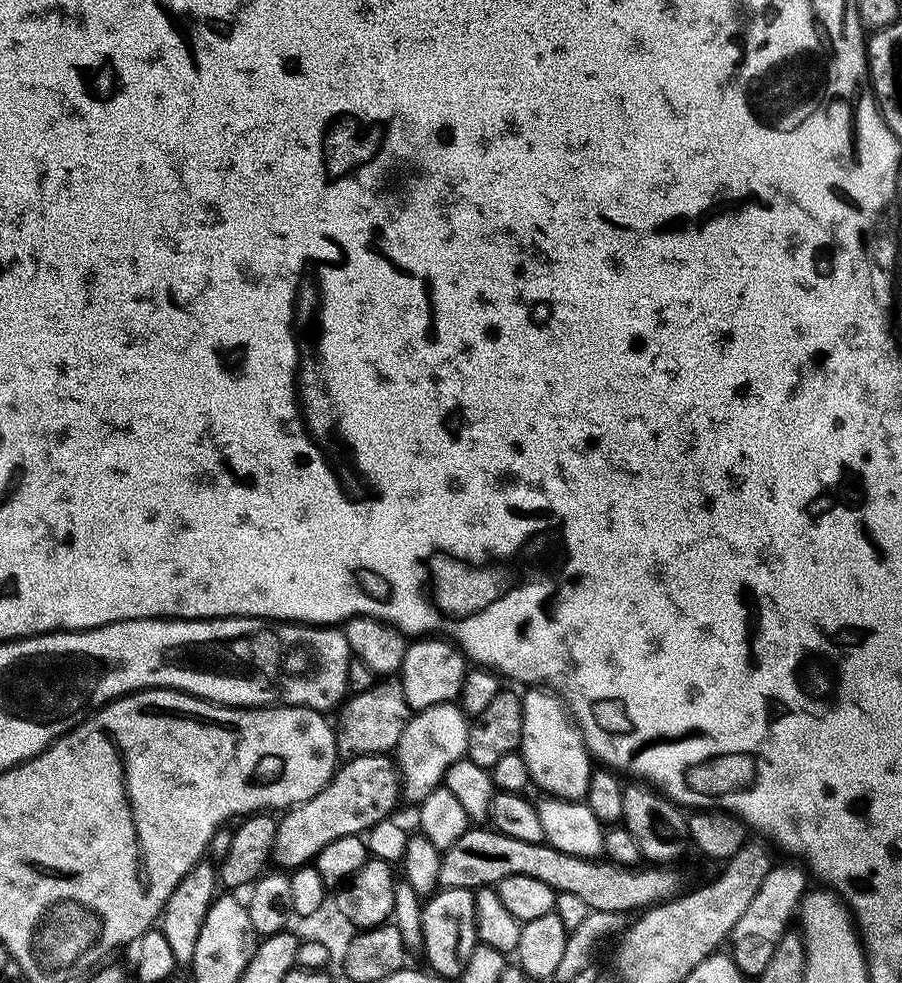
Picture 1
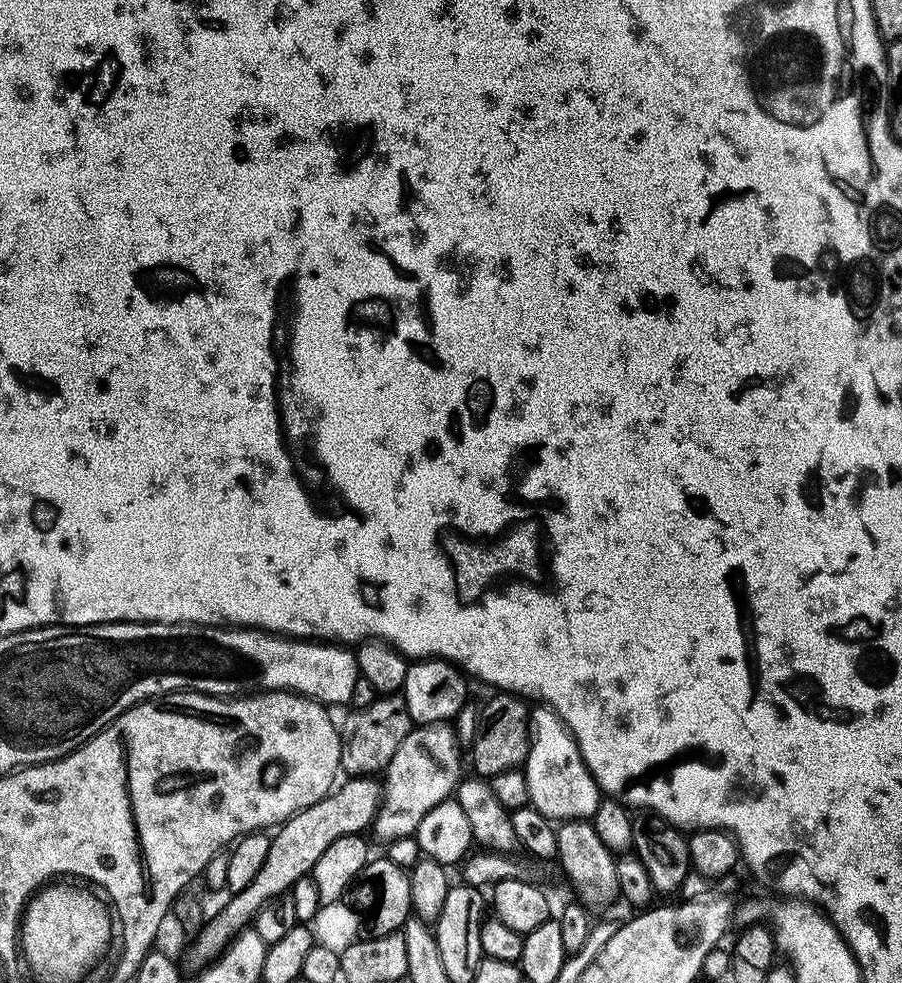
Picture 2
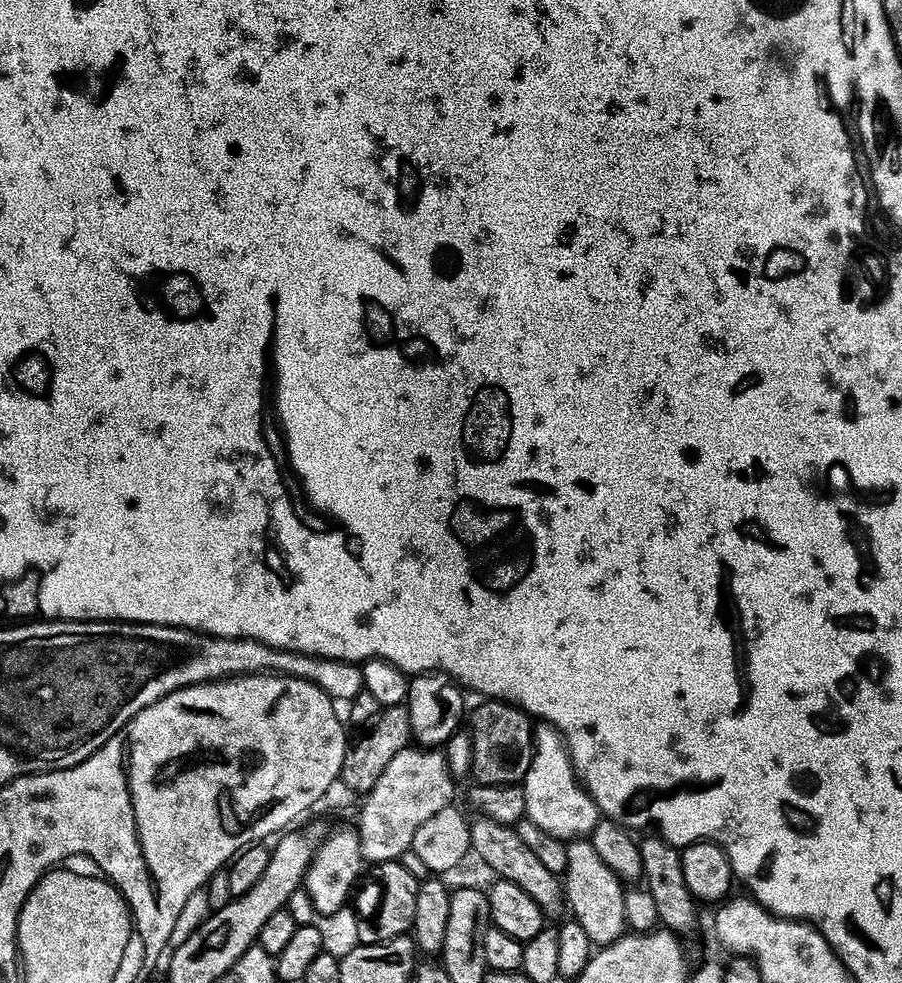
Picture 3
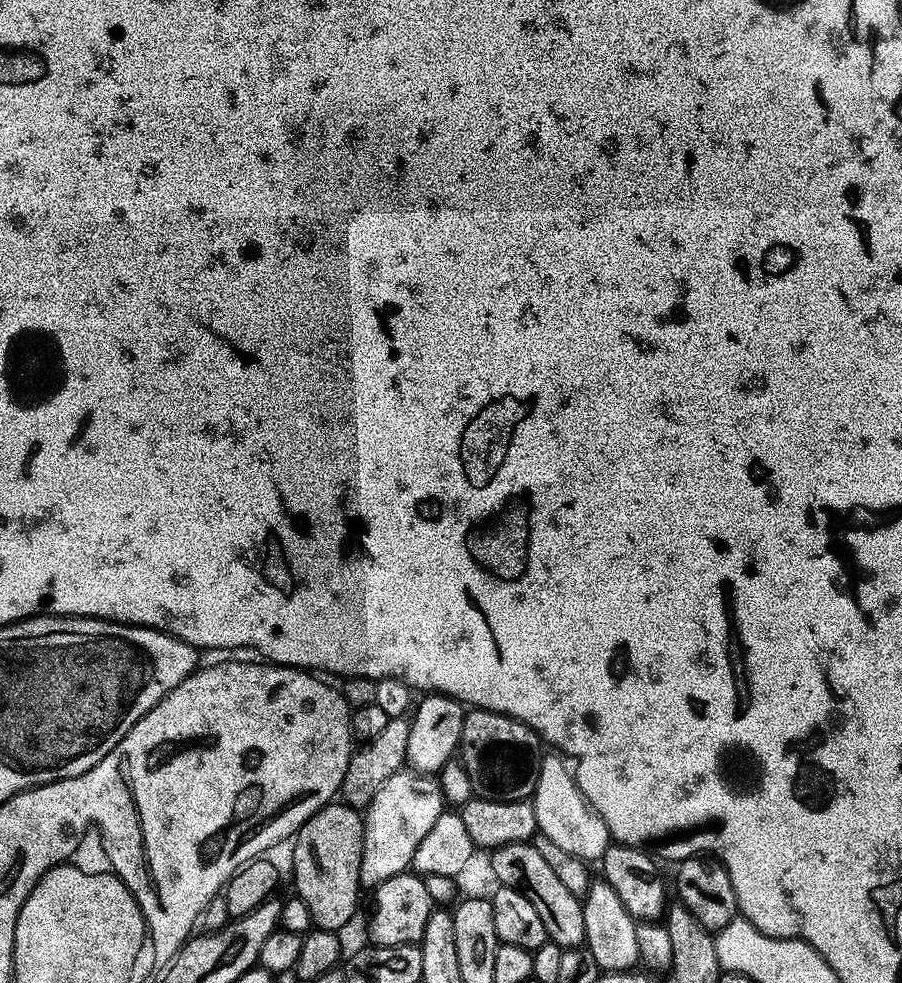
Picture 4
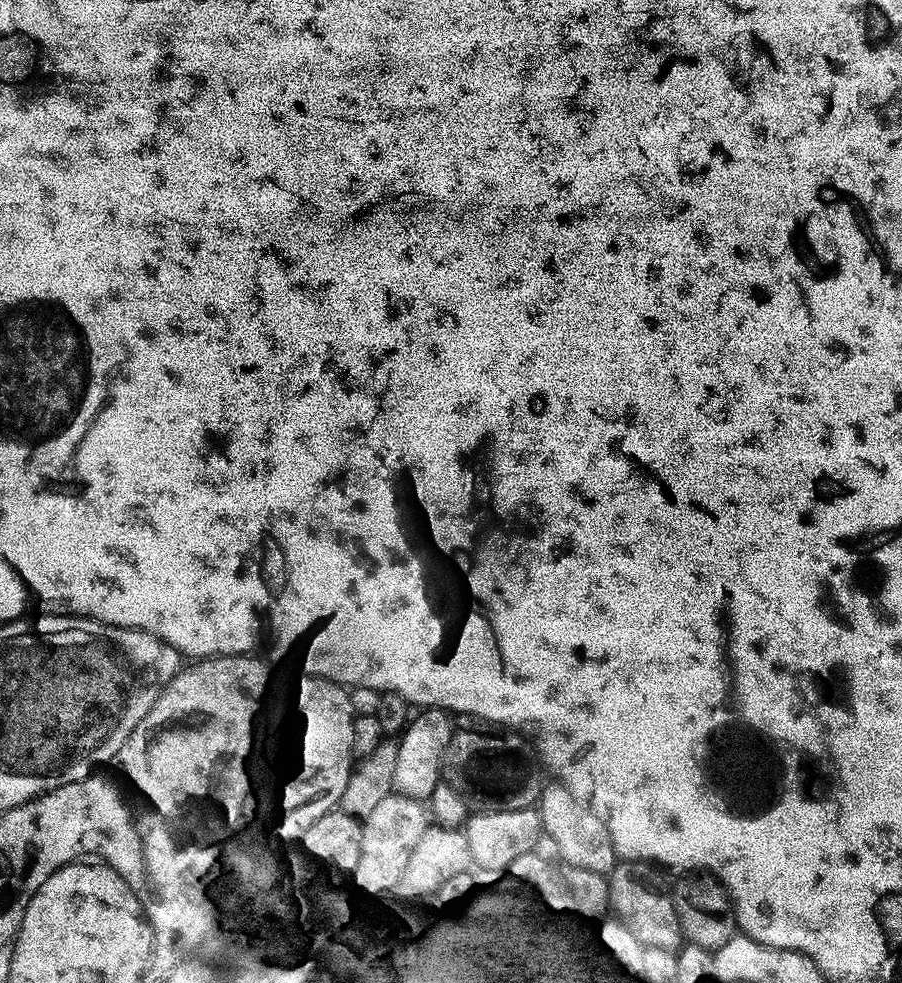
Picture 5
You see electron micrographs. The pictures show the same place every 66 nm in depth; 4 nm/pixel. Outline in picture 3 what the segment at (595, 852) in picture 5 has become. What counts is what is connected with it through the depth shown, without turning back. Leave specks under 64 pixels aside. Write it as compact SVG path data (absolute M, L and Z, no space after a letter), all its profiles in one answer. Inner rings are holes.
M551 726L535 729L534 755L530 774L522 785L522 795L526 800L527 819L562 842L589 837L601 823L601 810L584 787L564 737Z

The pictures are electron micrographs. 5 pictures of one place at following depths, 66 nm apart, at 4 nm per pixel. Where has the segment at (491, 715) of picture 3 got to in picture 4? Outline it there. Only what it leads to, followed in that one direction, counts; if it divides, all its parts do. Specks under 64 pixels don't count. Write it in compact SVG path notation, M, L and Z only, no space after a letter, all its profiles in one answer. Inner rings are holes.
M472 710L464 717L464 733L460 739L459 759L469 776L473 793L481 800L490 800L494 803L512 804L531 801L538 790L540 765L542 763L542 741L536 731L529 724L503 716L497 712Z

